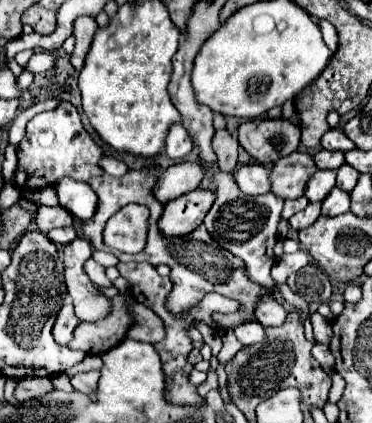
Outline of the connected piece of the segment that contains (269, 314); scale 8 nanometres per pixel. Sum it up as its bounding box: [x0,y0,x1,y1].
[256,299,286,327]

